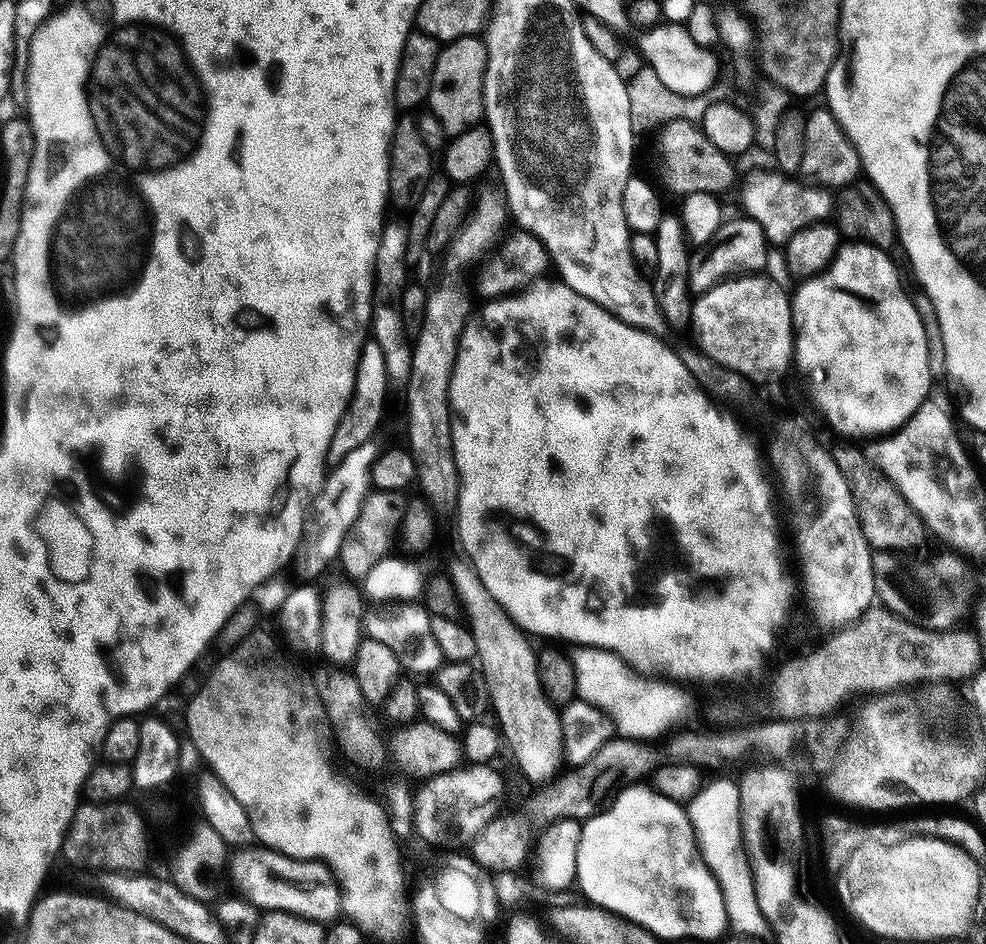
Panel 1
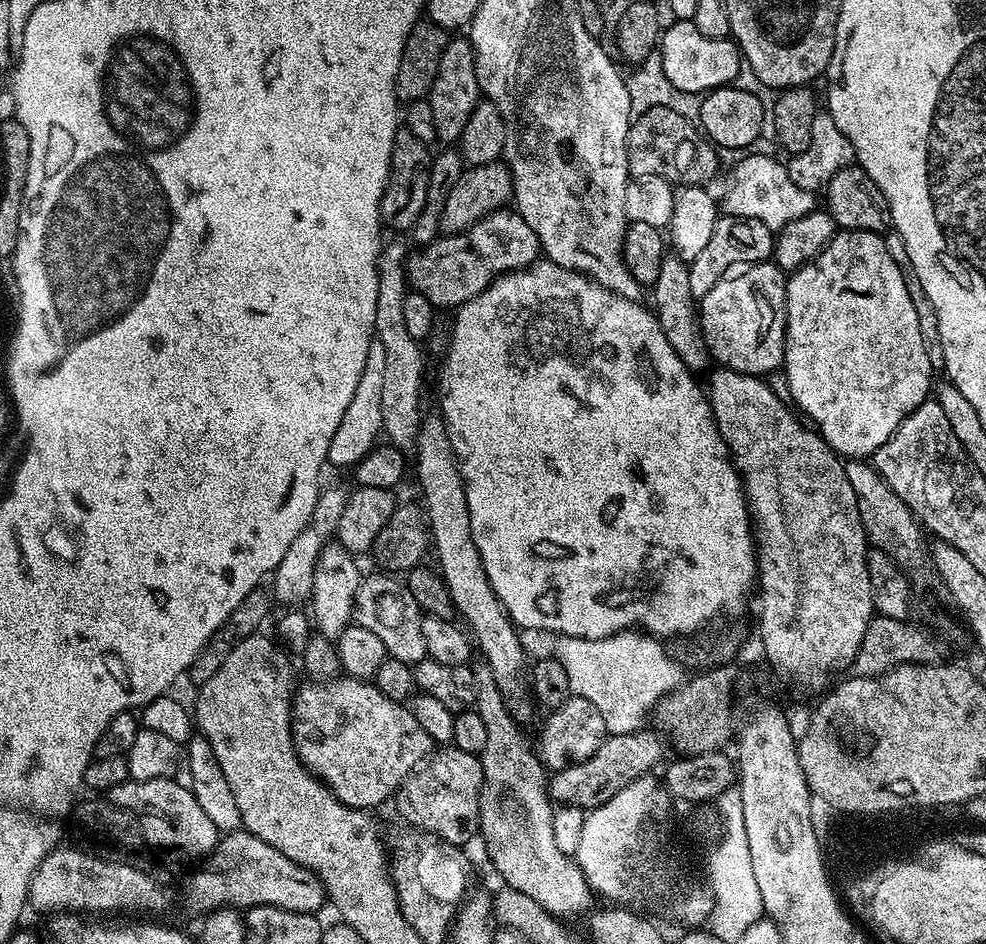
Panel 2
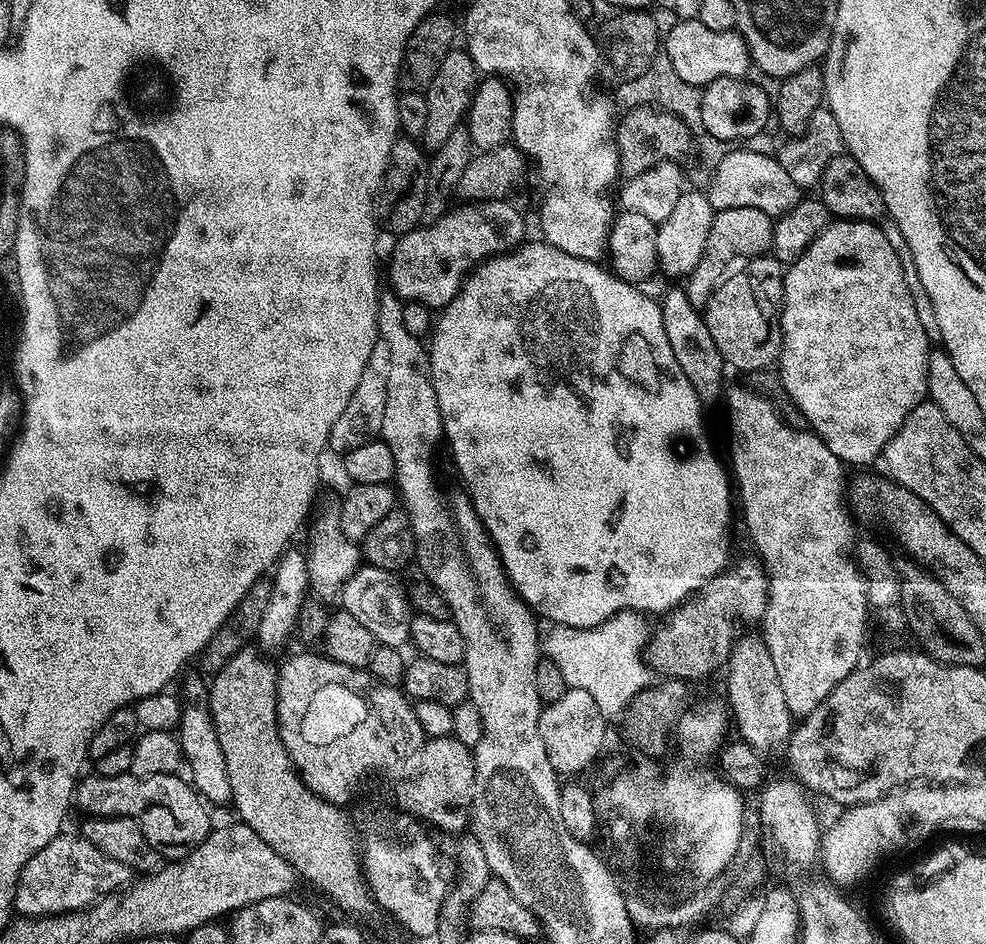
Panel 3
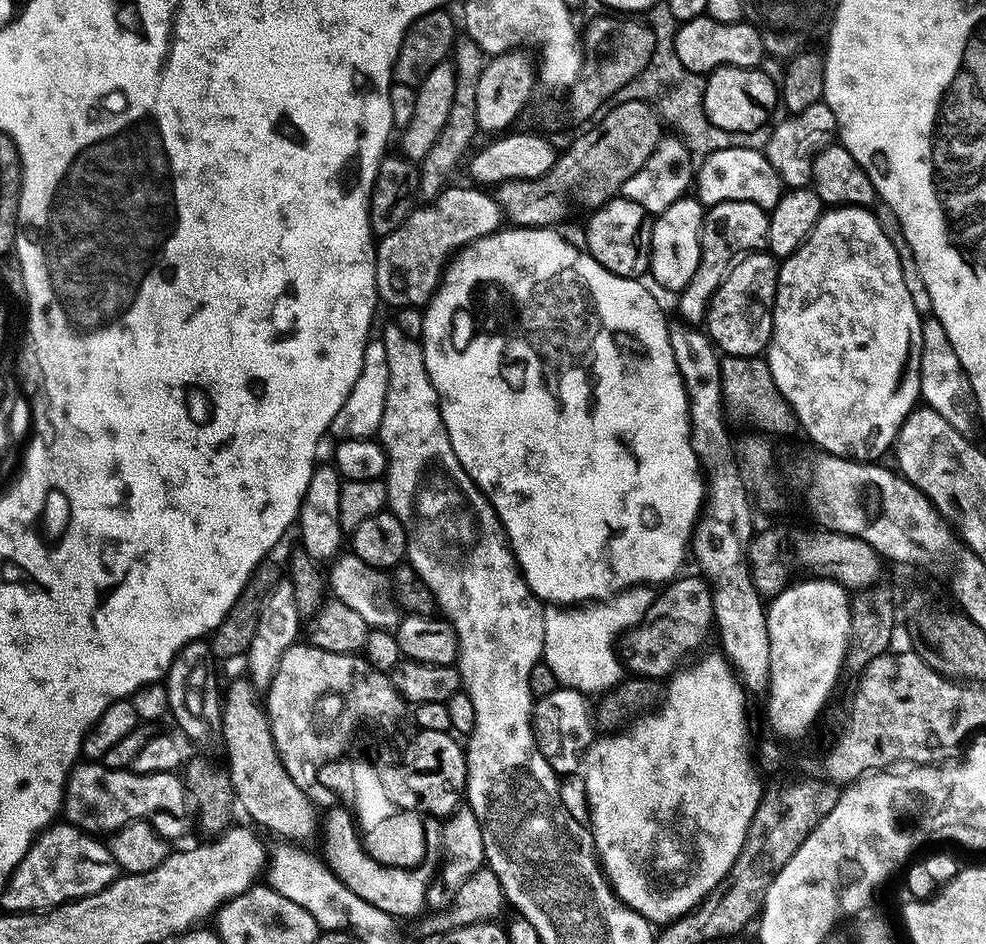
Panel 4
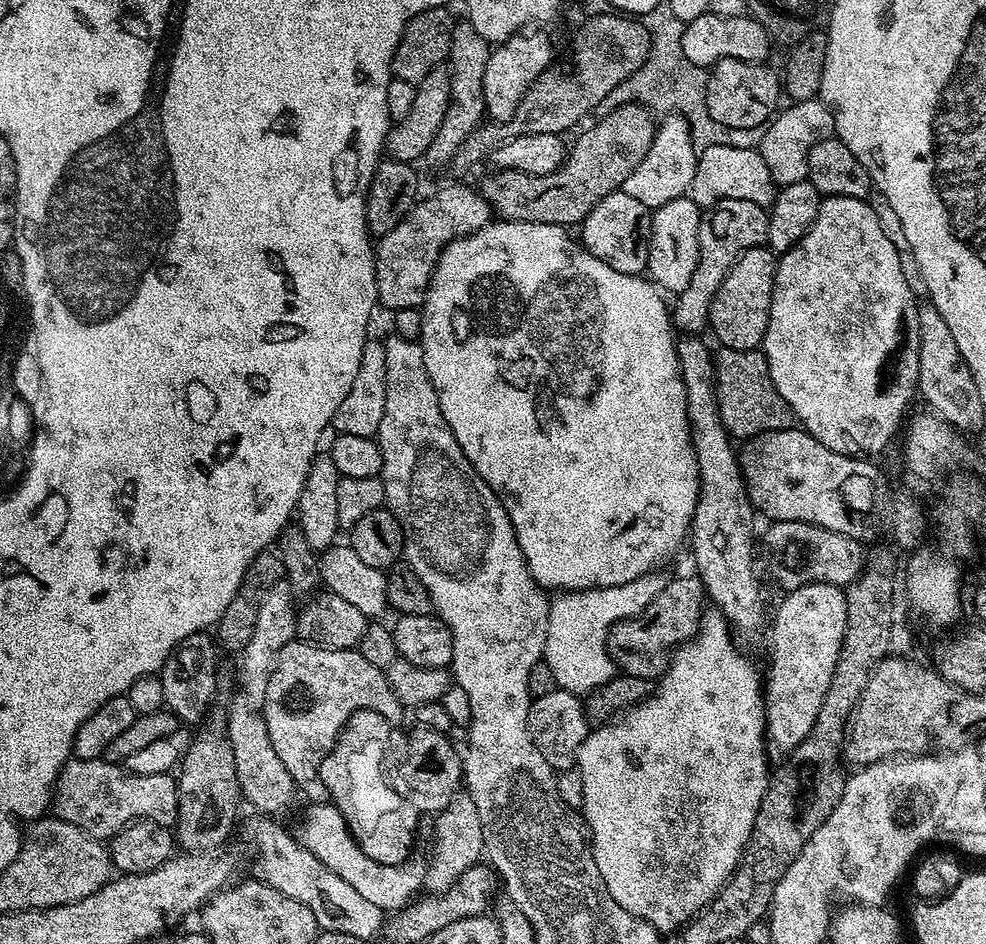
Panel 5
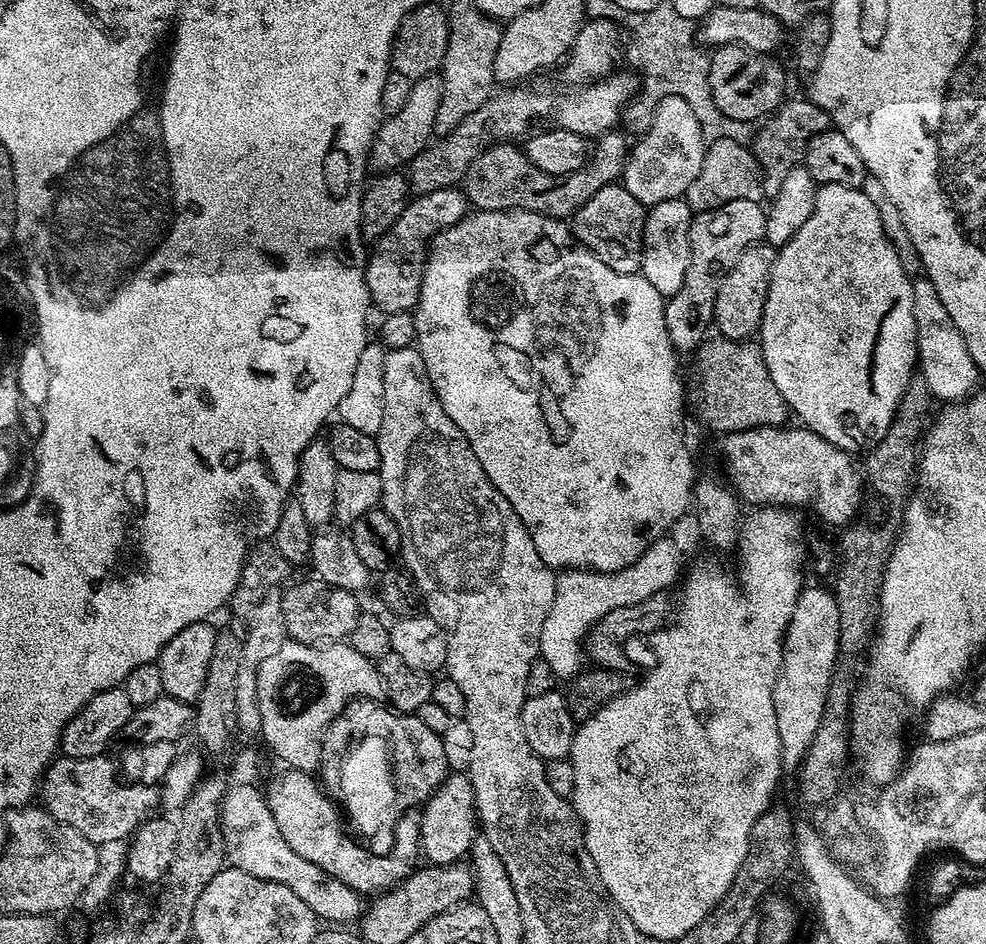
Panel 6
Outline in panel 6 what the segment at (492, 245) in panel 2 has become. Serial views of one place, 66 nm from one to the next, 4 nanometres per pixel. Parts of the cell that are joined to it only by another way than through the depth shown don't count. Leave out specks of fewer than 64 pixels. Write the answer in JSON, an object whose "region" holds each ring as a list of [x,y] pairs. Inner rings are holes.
{"region":[[[459,187],[434,190],[425,196],[417,195],[409,199],[406,210],[398,214],[398,222],[394,222],[394,226],[390,226],[386,234],[382,234],[374,241],[366,256],[364,281],[368,287],[368,298],[375,307],[377,304],[381,308],[381,313],[412,312],[415,309],[422,290],[422,274],[428,261],[428,250],[432,247],[432,239],[444,228],[458,223],[462,217],[468,215],[469,211],[468,199]]]}

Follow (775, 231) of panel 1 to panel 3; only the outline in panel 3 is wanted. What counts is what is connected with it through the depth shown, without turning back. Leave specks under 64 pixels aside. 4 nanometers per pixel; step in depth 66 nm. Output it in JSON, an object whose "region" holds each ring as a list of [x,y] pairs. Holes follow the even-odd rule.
{"region":[[[737,147],[725,154],[721,160],[715,161],[714,168],[716,173],[712,176],[712,185],[707,185],[706,191],[716,212],[750,206],[775,218],[788,212],[802,198],[802,190],[793,182],[790,174],[782,170],[775,155],[754,154],[750,150]]]}

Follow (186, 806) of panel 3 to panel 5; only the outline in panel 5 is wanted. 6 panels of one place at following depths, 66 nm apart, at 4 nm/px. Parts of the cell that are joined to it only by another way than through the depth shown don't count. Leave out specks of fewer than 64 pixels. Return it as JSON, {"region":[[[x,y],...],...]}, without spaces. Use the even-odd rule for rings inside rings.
{"region":[[[69,759],[54,789],[54,812],[59,819],[78,826],[87,836],[104,842],[117,836],[136,819],[150,819],[165,826],[176,823],[179,785],[171,773],[134,775],[106,759]]]}

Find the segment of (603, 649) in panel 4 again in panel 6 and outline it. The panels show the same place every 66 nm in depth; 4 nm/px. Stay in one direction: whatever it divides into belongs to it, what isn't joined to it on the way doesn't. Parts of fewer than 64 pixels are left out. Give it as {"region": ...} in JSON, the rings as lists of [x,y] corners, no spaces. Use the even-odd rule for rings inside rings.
{"region":[[[668,534],[659,536],[645,550],[642,558],[617,572],[570,568],[557,575],[554,602],[550,606],[550,614],[546,614],[546,622],[542,622],[539,655],[539,659],[545,660],[550,670],[554,670],[557,681],[567,682],[579,675],[585,667],[588,631],[606,614],[610,614],[610,610],[618,610],[618,606],[634,606],[638,602],[646,602],[646,598],[654,594],[668,592],[671,584],[675,585],[681,579],[680,563],[684,556],[672,538]]]}

